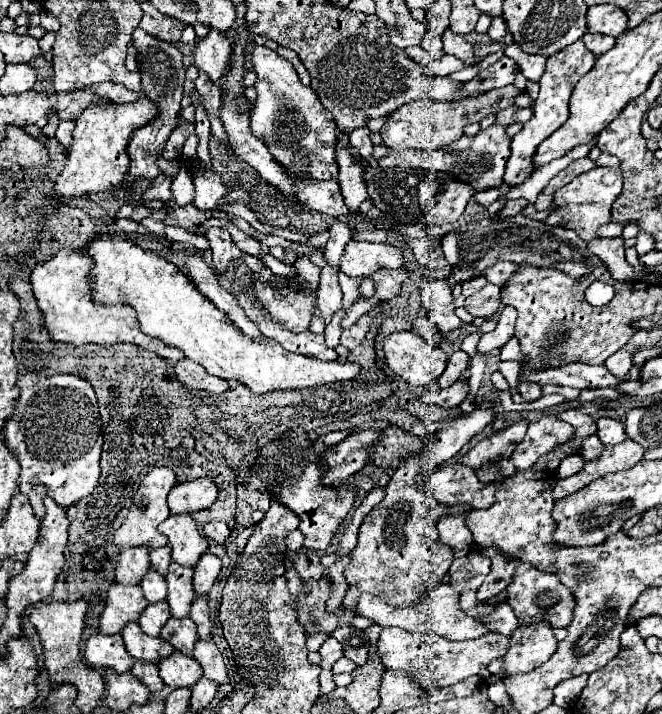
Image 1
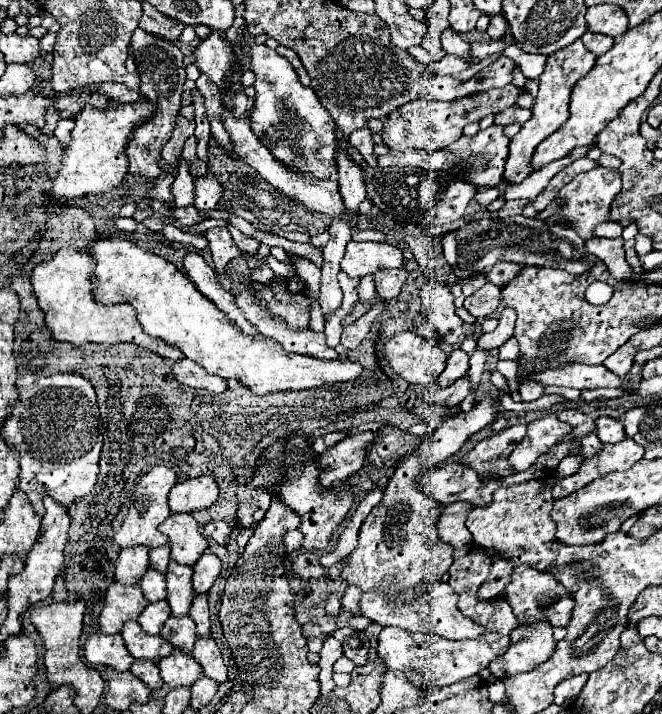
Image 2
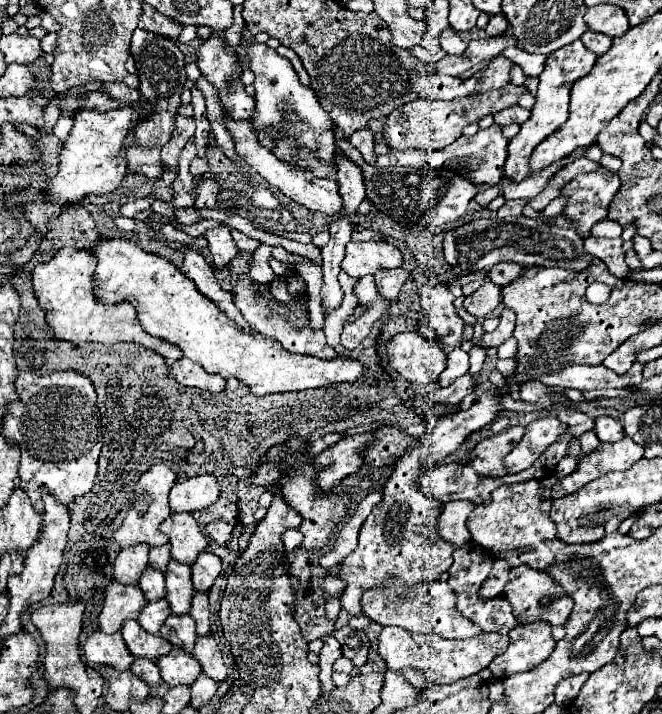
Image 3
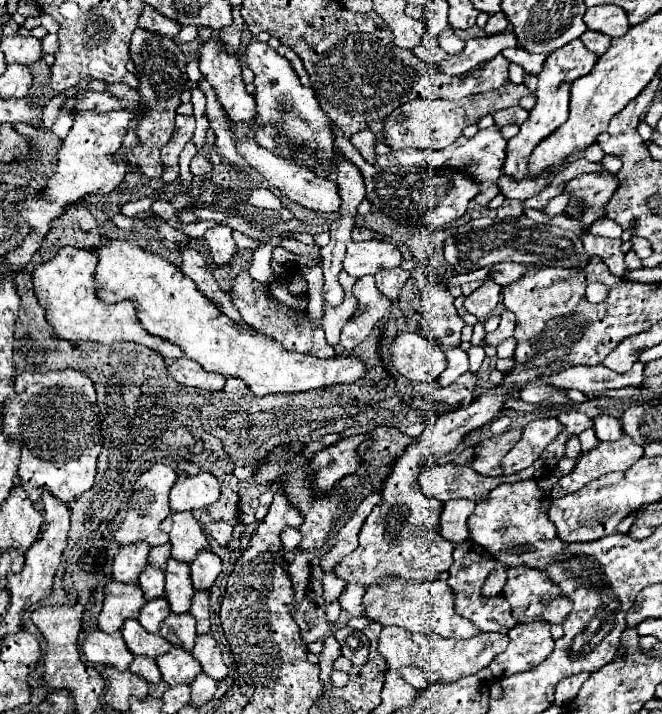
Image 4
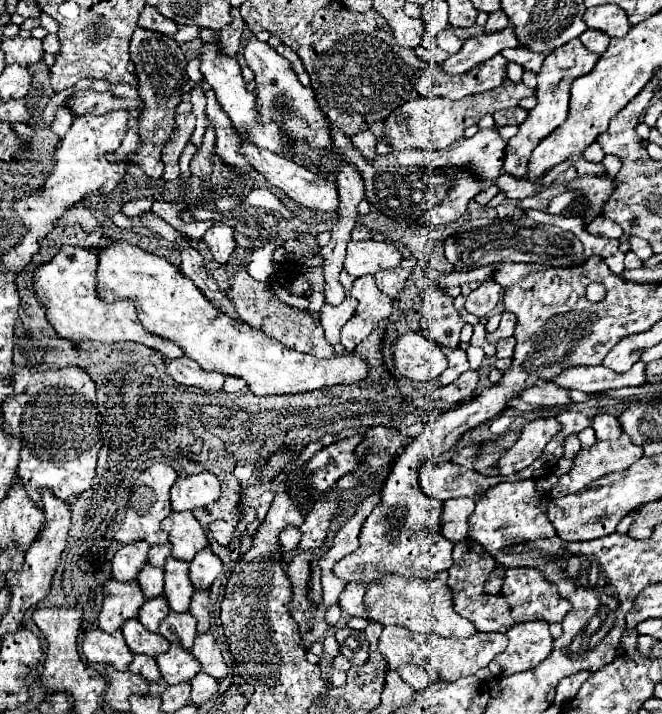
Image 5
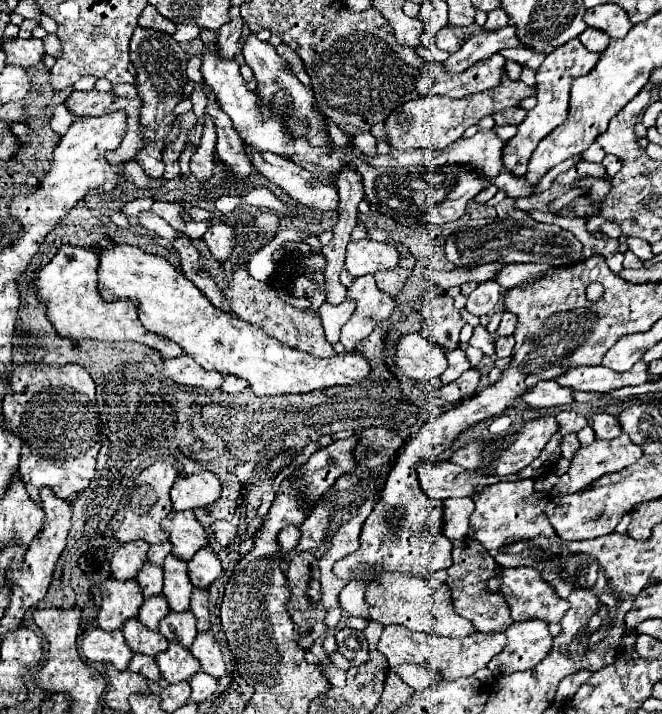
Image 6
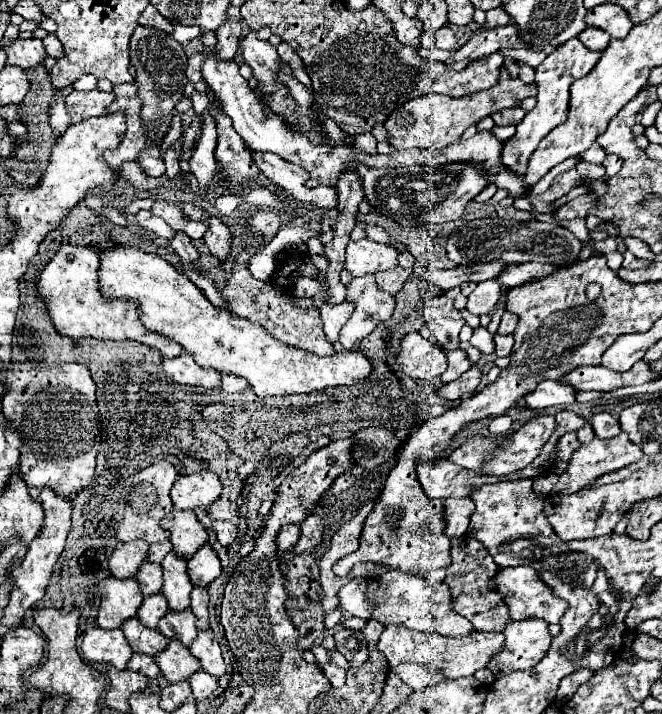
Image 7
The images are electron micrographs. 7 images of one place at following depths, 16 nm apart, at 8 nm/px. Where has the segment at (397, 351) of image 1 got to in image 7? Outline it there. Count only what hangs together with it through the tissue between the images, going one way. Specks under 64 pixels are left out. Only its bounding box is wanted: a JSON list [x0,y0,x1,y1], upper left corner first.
[396,332,446,380]

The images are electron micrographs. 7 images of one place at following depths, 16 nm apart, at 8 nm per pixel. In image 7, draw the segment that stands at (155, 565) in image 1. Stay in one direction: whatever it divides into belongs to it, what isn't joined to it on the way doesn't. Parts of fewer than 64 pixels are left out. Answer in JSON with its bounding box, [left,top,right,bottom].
[148,540,172,564]

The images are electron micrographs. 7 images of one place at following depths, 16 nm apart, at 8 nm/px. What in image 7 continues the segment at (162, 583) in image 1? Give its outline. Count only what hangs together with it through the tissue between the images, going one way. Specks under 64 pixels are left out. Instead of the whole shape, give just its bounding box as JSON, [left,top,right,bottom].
[136,562,162,596]

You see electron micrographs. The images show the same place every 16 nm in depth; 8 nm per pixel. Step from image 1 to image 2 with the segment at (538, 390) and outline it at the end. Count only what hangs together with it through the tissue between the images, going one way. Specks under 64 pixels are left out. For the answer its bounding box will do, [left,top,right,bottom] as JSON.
[518,382,544,402]

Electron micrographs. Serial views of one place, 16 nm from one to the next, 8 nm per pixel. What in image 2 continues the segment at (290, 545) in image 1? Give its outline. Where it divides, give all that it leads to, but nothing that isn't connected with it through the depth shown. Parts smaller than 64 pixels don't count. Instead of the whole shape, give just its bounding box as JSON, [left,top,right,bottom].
[284,529,304,552]

